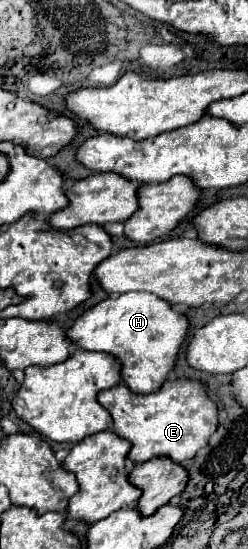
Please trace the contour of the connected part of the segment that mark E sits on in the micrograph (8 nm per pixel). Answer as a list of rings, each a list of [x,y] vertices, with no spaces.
[[[170,380],[152,394],[132,394],[122,384],[102,390],[96,400],[110,412],[112,432],[132,444],[128,460],[134,464],[160,456],[168,456],[172,462],[182,464],[184,460],[194,458],[218,428],[218,408],[208,398],[206,386],[194,380]]]

